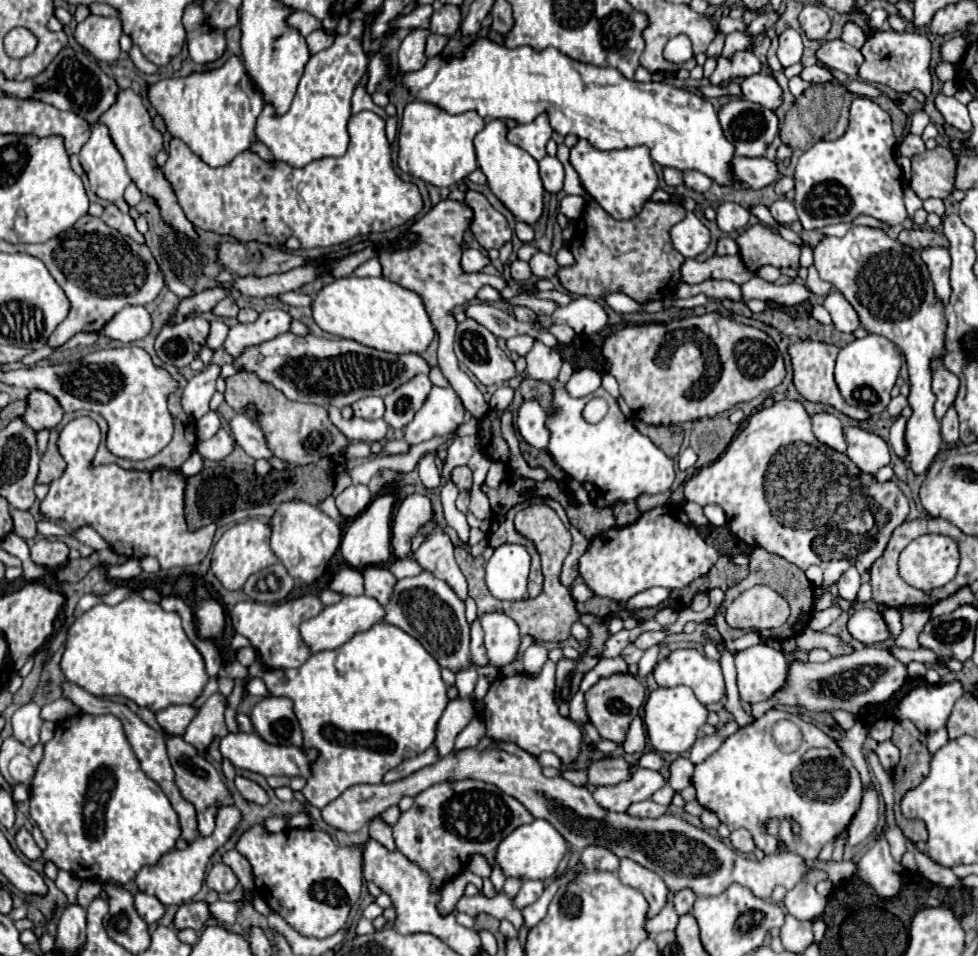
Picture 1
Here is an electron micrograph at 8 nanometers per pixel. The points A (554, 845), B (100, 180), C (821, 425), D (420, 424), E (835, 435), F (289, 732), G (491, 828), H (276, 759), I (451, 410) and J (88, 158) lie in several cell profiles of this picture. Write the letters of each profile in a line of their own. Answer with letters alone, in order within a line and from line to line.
A
B J
C E
D I
F
G
H

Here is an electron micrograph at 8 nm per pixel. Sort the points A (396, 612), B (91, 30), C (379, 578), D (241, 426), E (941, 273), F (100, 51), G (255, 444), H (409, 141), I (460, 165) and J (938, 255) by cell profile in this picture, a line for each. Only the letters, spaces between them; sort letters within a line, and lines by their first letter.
A
B F
C
D G
E J
H I

